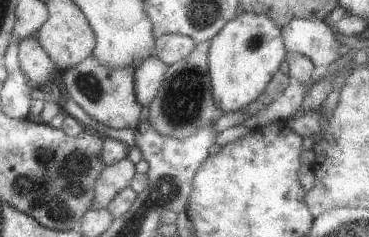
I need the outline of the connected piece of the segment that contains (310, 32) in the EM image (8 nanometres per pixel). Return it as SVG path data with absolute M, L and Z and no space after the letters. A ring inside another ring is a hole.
M293 18L282 29L284 50L304 55L315 67L338 65L339 42L322 20Z

